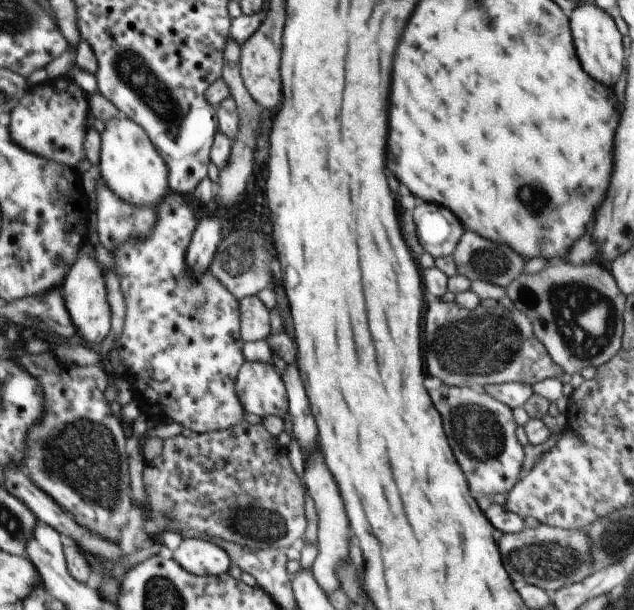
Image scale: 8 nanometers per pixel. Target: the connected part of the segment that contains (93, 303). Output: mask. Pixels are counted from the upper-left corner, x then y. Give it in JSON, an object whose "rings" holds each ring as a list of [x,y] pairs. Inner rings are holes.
{"rings":[[[94,254],[81,255],[76,260],[72,269],[68,271],[68,275],[64,277],[61,295],[66,303],[70,319],[78,334],[82,335],[82,339],[88,343],[102,343],[111,329],[111,311],[102,265],[95,259]]]}

